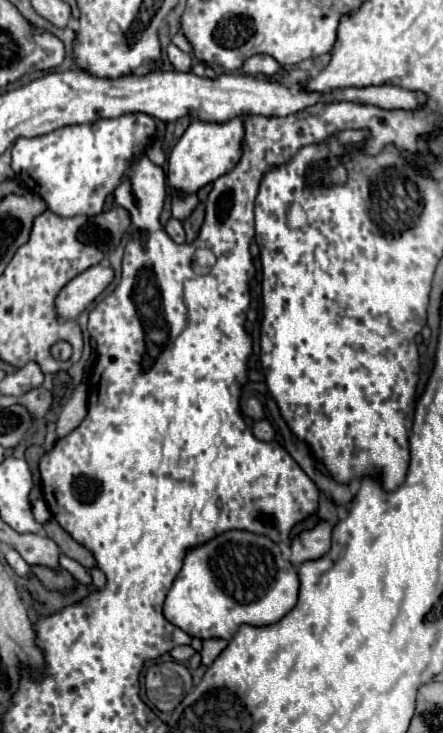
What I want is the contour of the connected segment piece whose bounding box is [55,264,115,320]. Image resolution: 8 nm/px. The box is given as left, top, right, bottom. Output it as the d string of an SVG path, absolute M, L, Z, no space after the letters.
M97 264L75 276L57 296L57 314L63 320L75 320L115 278L107 264Z

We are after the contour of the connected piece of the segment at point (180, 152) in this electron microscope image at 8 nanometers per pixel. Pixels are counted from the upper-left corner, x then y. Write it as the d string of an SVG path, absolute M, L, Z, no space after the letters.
M235 116L221 124L201 122L195 118L169 154L169 170L167 170L169 186L179 192L197 192L201 186L227 174L243 154L241 150L243 138L245 138L243 116Z

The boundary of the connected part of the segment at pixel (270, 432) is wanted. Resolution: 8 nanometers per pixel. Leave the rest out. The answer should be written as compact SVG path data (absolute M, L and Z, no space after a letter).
M269 420L255 422L255 424L253 424L253 434L255 434L255 438L259 438L259 440L263 440L263 442L275 440L275 430L273 430L273 426L269 424Z

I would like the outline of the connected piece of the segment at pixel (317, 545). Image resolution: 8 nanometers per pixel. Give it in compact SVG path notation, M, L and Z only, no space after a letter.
M319 520L311 530L301 532L291 542L291 564L297 568L305 560L315 560L323 556L331 546L331 524Z

